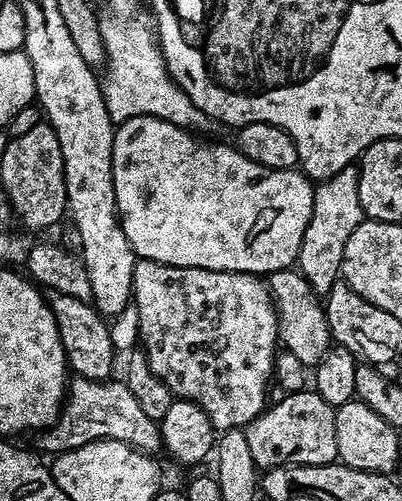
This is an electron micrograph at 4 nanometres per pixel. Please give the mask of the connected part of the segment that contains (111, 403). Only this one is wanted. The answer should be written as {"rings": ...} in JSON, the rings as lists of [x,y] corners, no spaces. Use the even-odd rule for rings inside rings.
{"rings":[[[75,375],[66,389],[57,420],[37,437],[38,444],[49,454],[76,450],[97,440],[114,439],[130,444],[141,452],[157,454],[163,451],[159,421],[148,418],[136,403],[132,390],[124,382],[112,384],[109,379],[89,380]]]}

